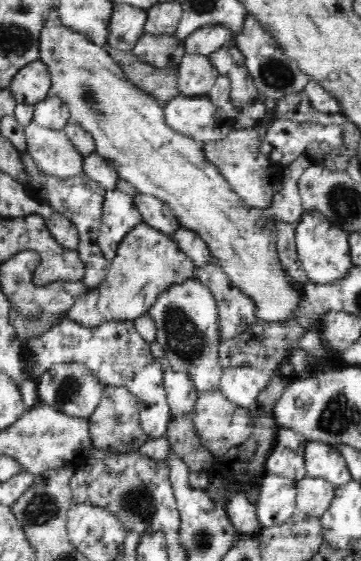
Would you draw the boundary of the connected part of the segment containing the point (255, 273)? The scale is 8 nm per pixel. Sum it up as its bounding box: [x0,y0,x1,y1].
[40,16,301,321]

